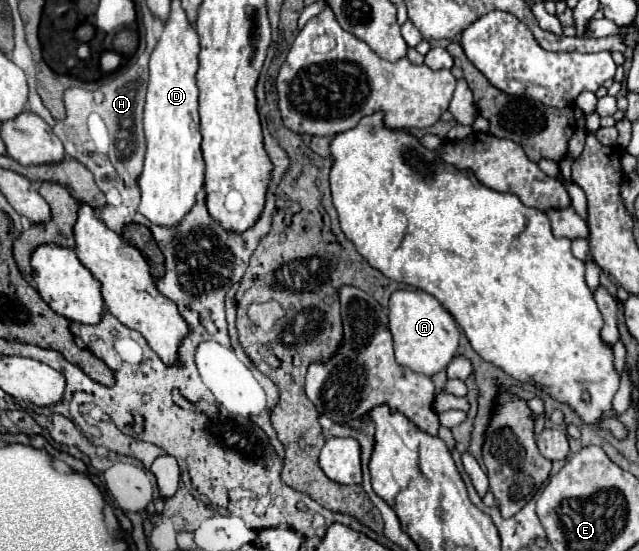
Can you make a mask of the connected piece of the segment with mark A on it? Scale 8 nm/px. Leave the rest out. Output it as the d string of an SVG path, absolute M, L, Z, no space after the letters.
M397 290L389 302L389 330L395 342L395 358L417 374L433 376L447 368L459 346L459 328L453 316L423 290Z

